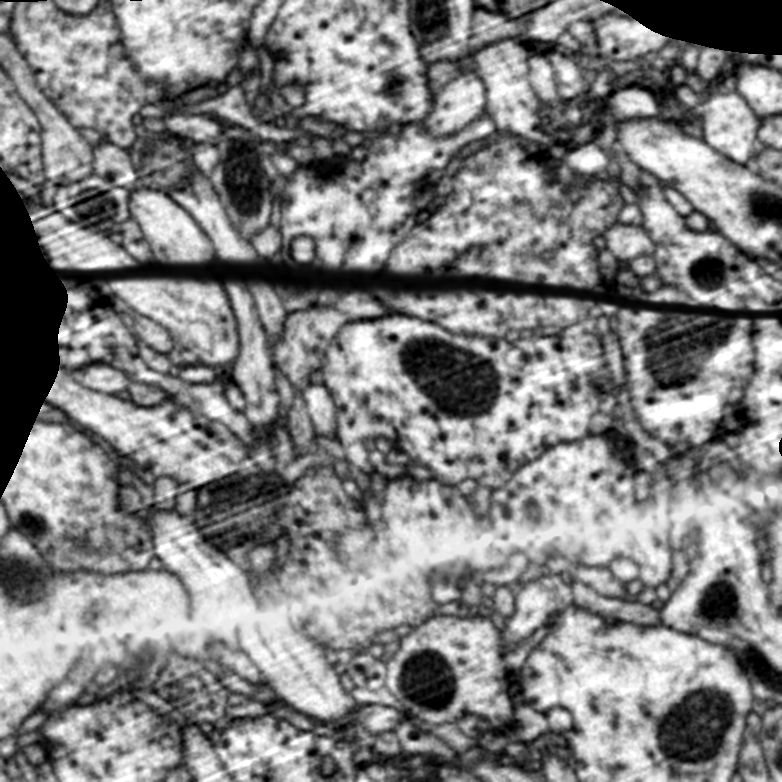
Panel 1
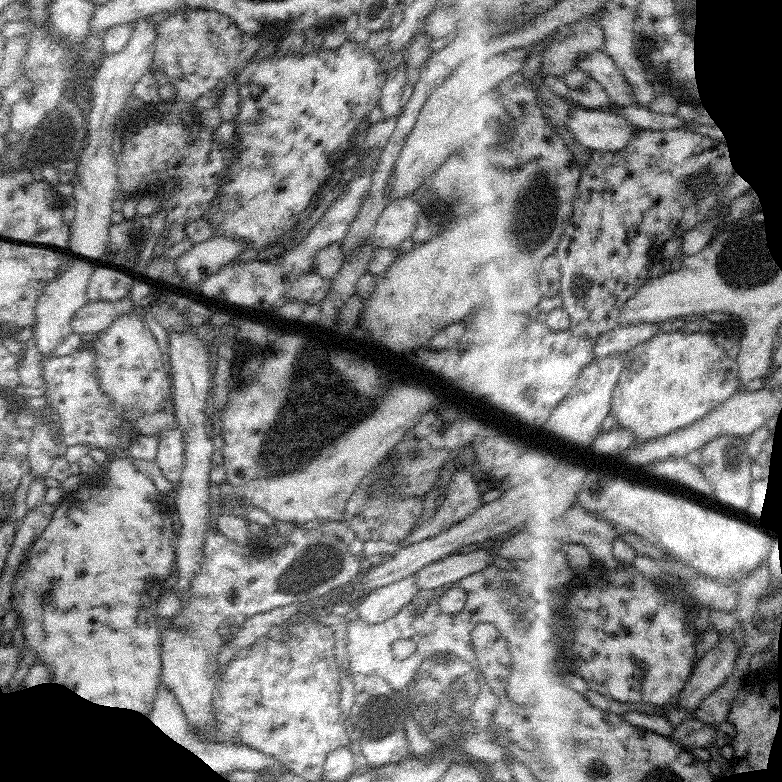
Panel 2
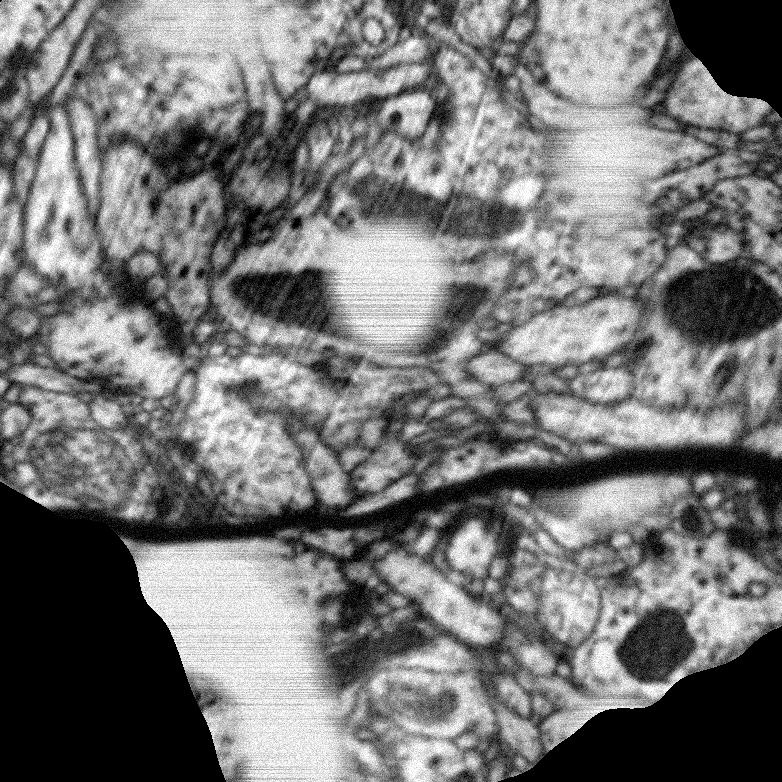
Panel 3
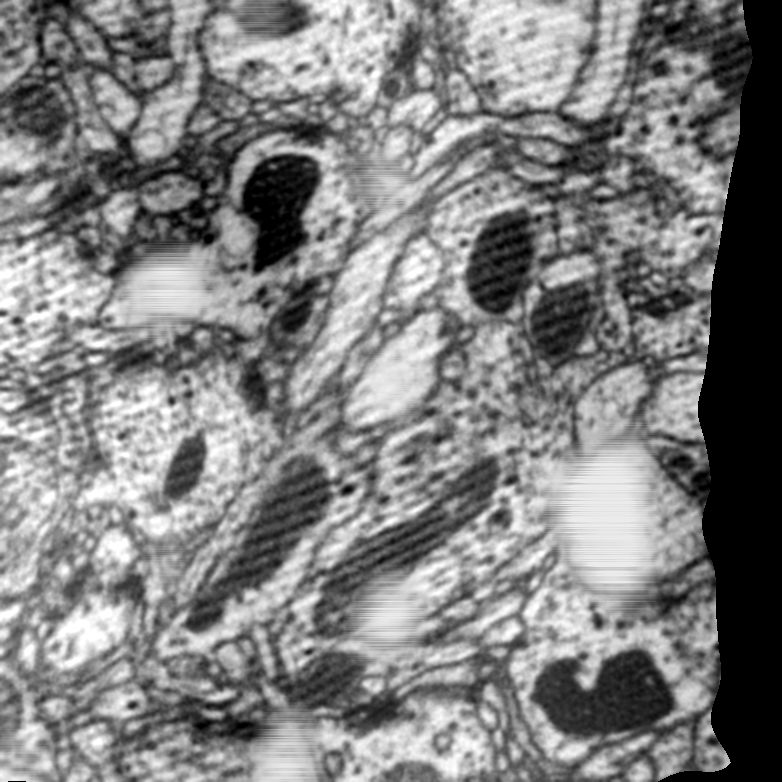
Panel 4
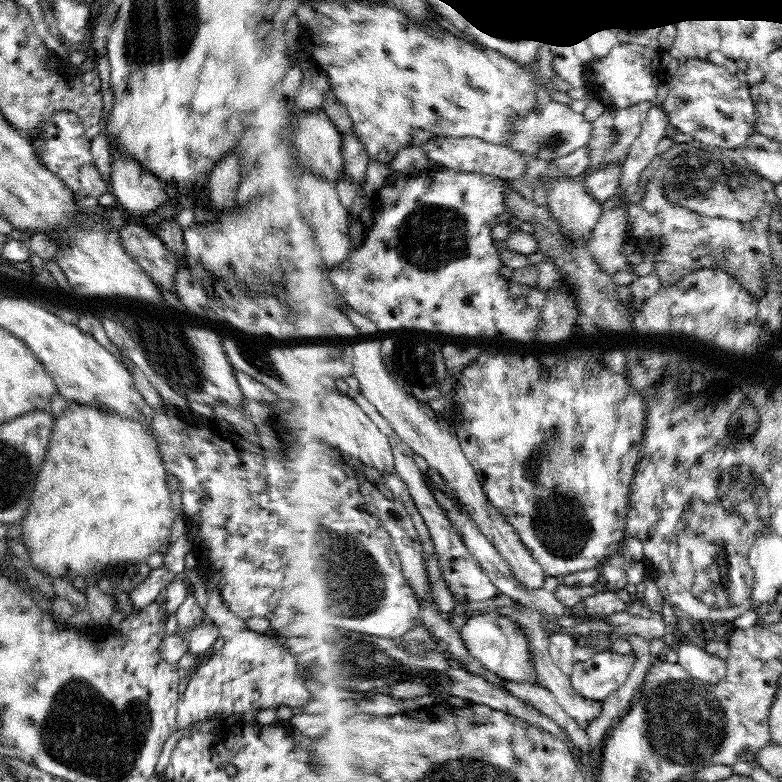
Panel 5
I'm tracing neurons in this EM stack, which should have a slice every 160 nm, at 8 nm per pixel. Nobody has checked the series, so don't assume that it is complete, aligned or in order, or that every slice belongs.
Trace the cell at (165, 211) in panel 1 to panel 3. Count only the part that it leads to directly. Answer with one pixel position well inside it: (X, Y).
(662, 438)

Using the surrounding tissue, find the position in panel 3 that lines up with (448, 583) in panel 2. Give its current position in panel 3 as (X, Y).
(365, 60)

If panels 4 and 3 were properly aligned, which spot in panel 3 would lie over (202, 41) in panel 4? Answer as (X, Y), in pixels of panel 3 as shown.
(594, 667)

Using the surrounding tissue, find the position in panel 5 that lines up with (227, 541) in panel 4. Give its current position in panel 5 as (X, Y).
(480, 557)

